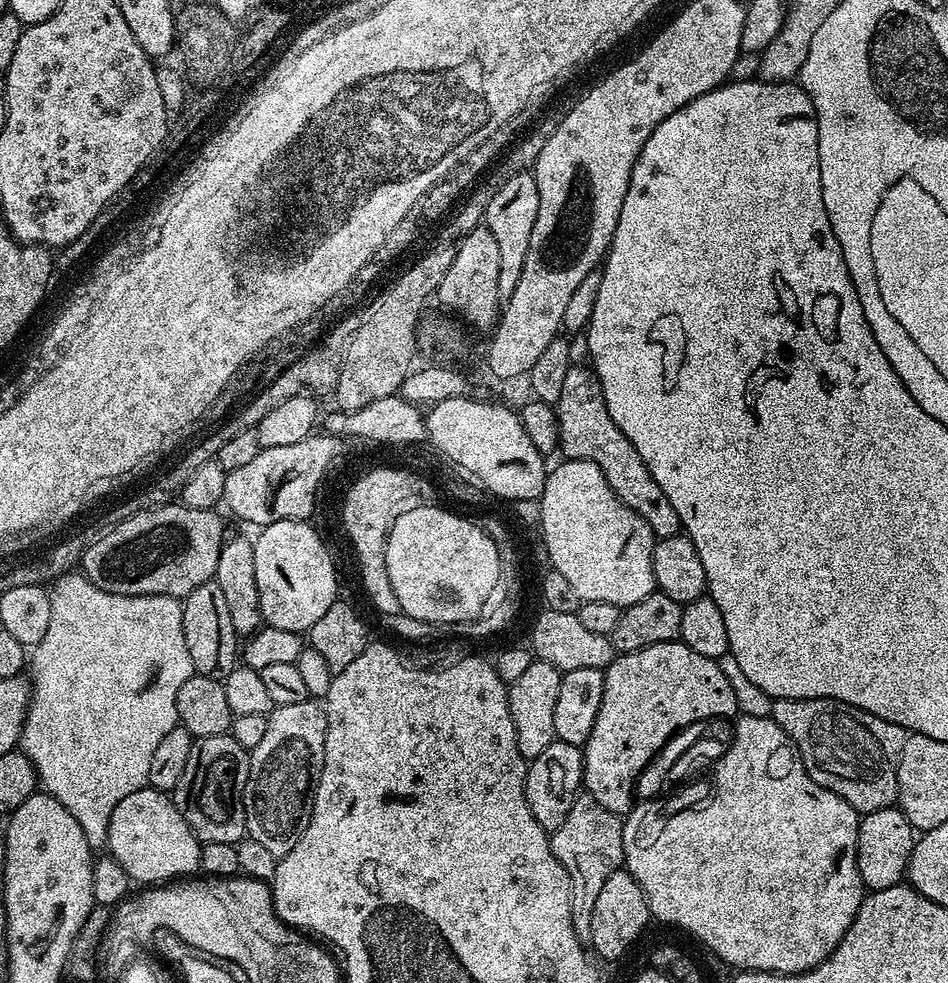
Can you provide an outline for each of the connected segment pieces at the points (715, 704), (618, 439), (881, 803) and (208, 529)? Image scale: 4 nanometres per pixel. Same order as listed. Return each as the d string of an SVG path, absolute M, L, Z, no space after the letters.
M679 640L658 642L654 646L646 646L642 650L634 650L617 655L616 659L603 669L604 689L602 704L598 706L598 718L594 718L594 730L590 730L590 738L582 746L584 753L584 782L587 795L598 802L615 816L624 818L631 812L636 787L632 784L632 776L640 772L640 764L656 752L656 744L666 742L674 734L674 730L690 722L699 720L720 720L724 716L735 717L738 709L734 690L730 682L726 682L726 674L722 674L719 663L710 658L702 658L690 646L681 644Z
M588 366L568 368L566 379L562 381L562 394L558 394L554 407L560 423L559 451L564 452L563 455L569 460L594 462L594 466L602 470L606 482L610 482L610 490L614 490L622 503L630 506L634 514L648 523L653 536L677 535L681 531L678 513L674 506L670 506L670 498L662 494L662 486L654 482L654 474L646 470L646 462L642 462L642 454L634 450L634 442L630 442L630 438L614 426L595 371Z
M773 700L771 717L796 743L818 786L838 794L860 814L896 804L898 762L909 735L902 726L837 700Z
M183 502L163 504L157 508L143 509L114 525L104 536L89 544L81 556L79 567L84 576L110 594L127 596L189 596L195 588L209 583L216 575L220 551L224 548L224 524L215 511L191 508Z

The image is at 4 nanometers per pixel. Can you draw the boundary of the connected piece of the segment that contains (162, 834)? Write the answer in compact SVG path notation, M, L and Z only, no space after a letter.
M149 786L142 790L134 790L134 794L122 798L122 802L118 802L118 806L114 806L114 812L110 814L107 851L137 885L156 886L161 882L191 877L191 872L195 873L199 869L201 847L201 841L197 840L190 830L186 818L182 818L182 814L176 809L175 799L169 793L159 792L157 788Z

